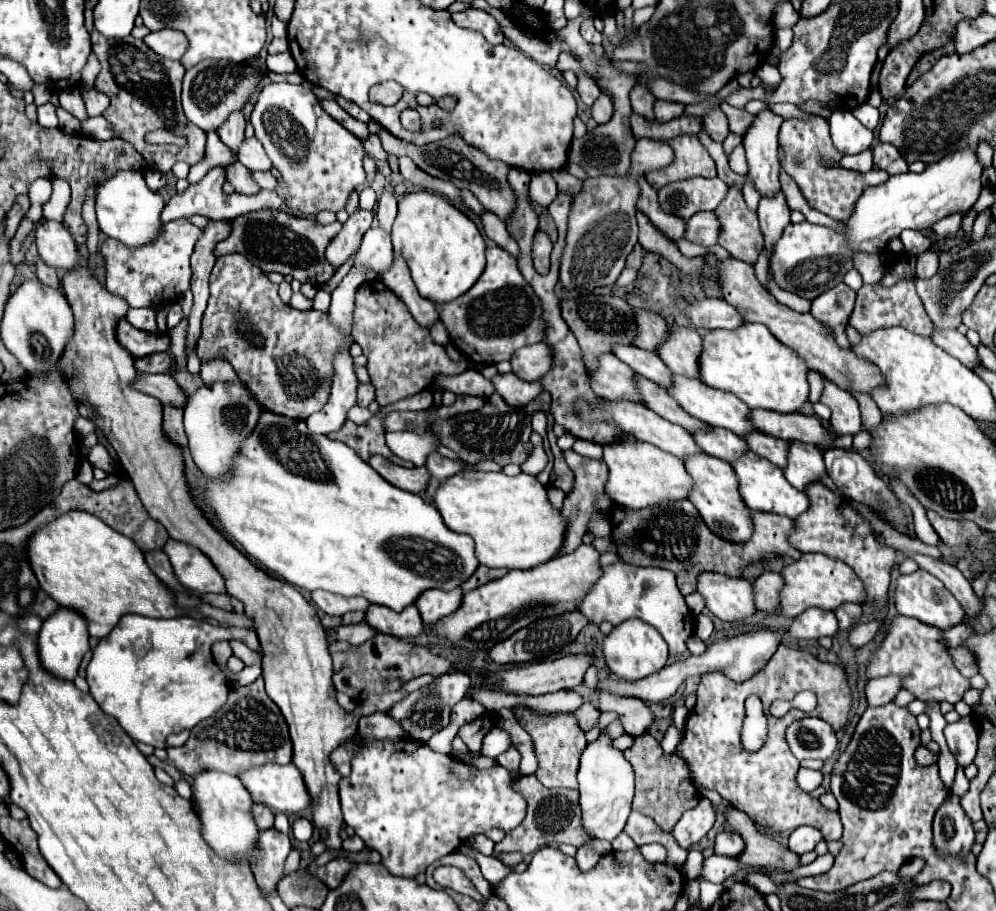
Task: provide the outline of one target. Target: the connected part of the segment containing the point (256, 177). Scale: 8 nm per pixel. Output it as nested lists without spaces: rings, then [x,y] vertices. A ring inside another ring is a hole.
[[[252,172],[252,180],[264,188],[264,190],[274,190],[276,188],[276,178],[272,176],[272,172]]]

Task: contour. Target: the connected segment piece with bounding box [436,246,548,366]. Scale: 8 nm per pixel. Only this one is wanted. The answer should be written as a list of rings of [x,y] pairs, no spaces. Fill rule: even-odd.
[[[498,246],[486,250],[486,268],[466,294],[458,300],[436,306],[440,310],[442,324],[450,334],[450,342],[474,364],[488,366],[510,360],[518,348],[546,338],[548,326],[542,320],[540,298],[520,274],[518,262]]]

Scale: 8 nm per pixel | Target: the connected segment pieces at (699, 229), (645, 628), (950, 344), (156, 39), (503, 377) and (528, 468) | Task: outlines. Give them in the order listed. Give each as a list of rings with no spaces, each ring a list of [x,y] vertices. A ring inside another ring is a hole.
[[[698,212],[686,222],[686,240],[710,248],[718,242],[720,222],[714,212]]]
[[[626,620],[626,624],[616,626],[606,638],[604,638],[604,658],[608,668],[622,680],[640,680],[646,678],[666,666],[668,660],[668,648],[662,636],[650,624],[642,624],[640,620]]]
[[[934,330],[934,336],[932,336],[932,342],[936,346],[942,346],[948,354],[952,354],[954,358],[958,358],[966,368],[970,370],[976,370],[980,366],[980,360],[978,360],[978,354],[976,354],[976,348],[968,342],[968,338],[964,334],[960,334],[958,330],[954,332],[938,332]]]
[[[174,30],[150,32],[150,34],[144,36],[142,40],[144,40],[144,44],[146,44],[152,52],[156,52],[156,54],[168,58],[168,60],[180,60],[182,54],[184,54],[186,48],[188,48],[186,38],[182,38],[180,32],[174,32]]]
[[[498,374],[492,378],[496,392],[510,404],[510,406],[526,406],[530,404],[540,392],[542,384],[540,382],[526,382],[520,380],[516,374]]]
[[[532,432],[530,437],[531,442],[534,445],[531,456],[521,465],[521,470],[528,474],[536,476],[541,472],[548,461],[547,455],[543,449],[543,439],[536,432]]]

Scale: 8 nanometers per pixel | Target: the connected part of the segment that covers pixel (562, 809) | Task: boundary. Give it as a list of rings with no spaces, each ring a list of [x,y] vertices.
[[[520,776],[514,782],[514,788],[518,788],[518,792],[526,794],[528,814],[526,814],[526,820],[514,832],[508,832],[504,836],[504,840],[496,844],[496,848],[494,848],[496,854],[498,852],[520,852],[522,856],[528,856],[528,854],[534,854],[536,850],[540,850],[542,846],[548,846],[552,842],[572,844],[572,846],[578,848],[578,846],[592,840],[590,834],[582,826],[578,790],[552,790],[552,788],[546,788],[538,782],[536,776]]]

